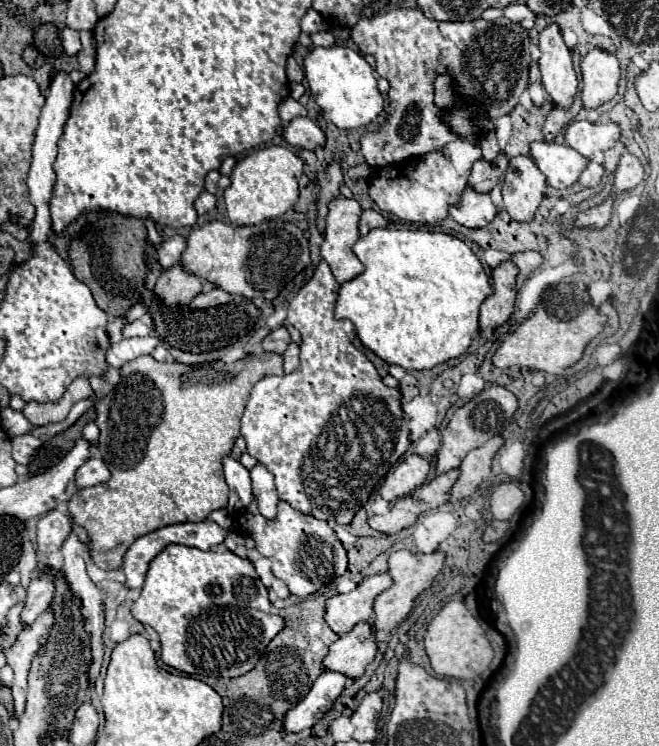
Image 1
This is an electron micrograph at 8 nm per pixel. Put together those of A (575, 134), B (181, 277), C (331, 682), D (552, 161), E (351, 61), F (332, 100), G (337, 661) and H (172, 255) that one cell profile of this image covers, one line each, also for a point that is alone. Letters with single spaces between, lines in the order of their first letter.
A
B
C
D
E F
G
H

